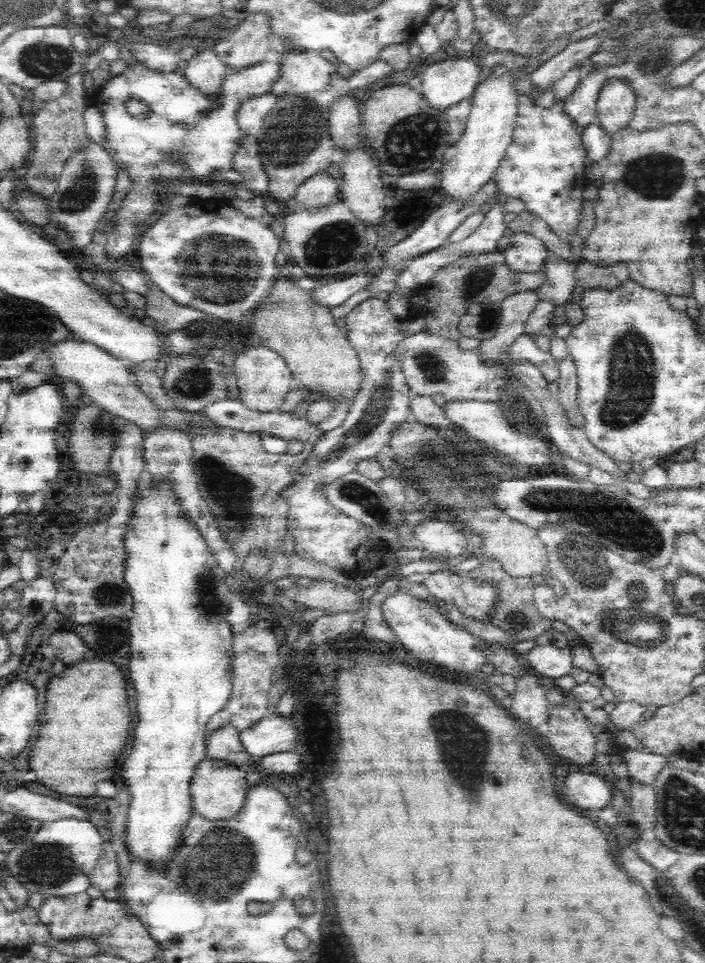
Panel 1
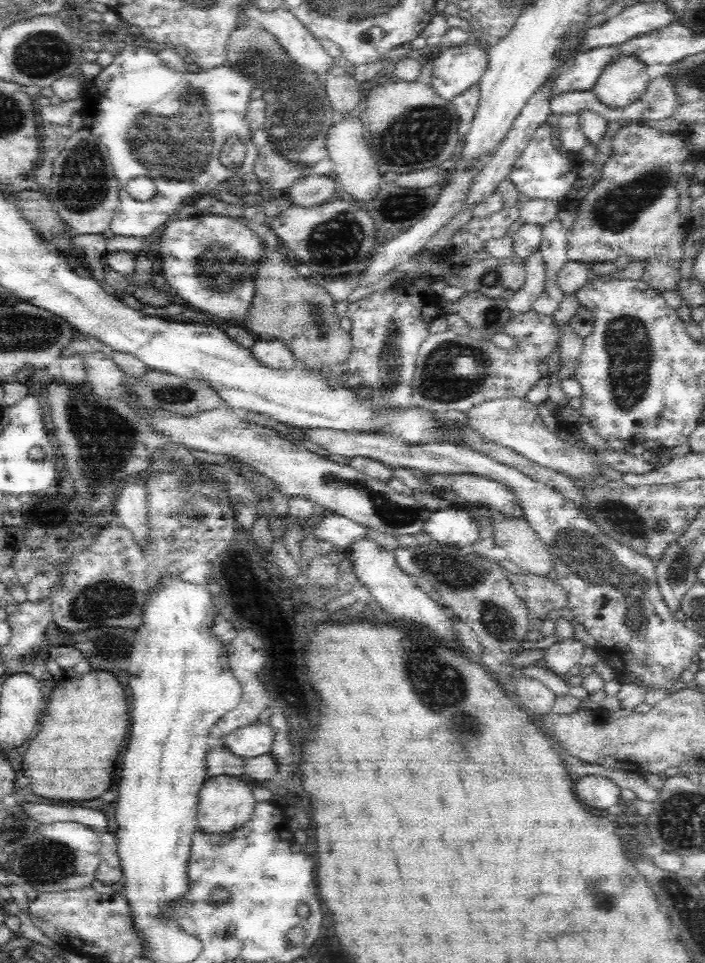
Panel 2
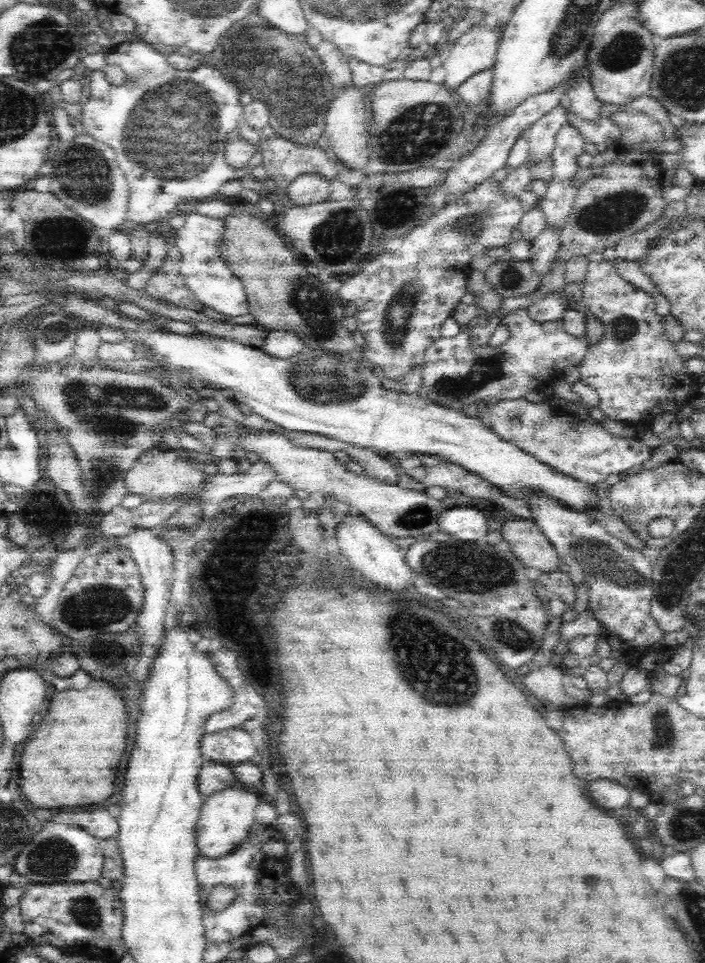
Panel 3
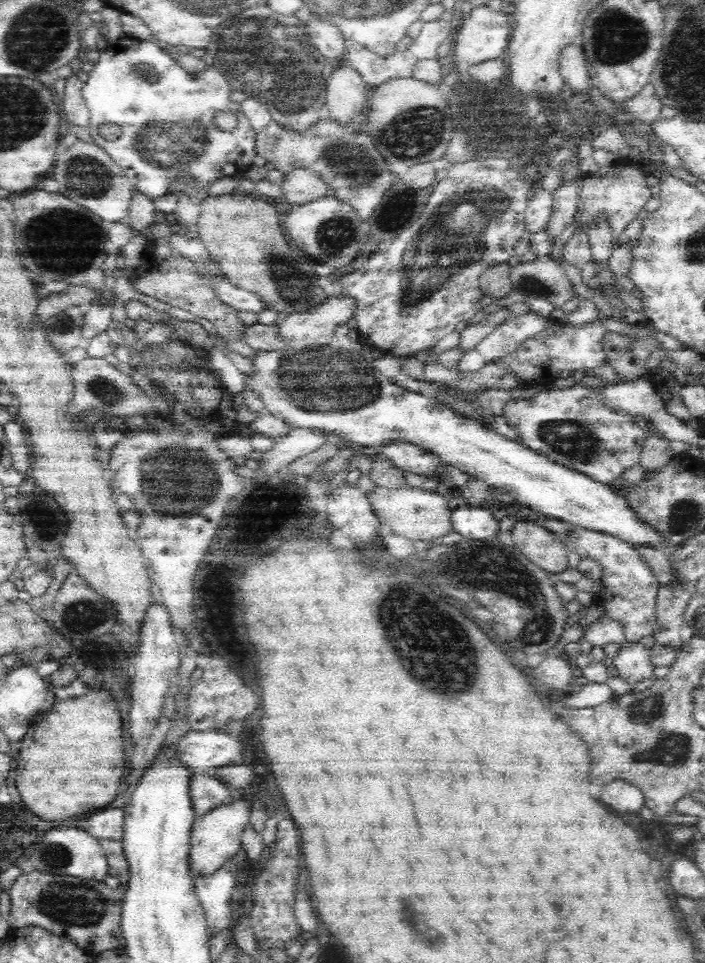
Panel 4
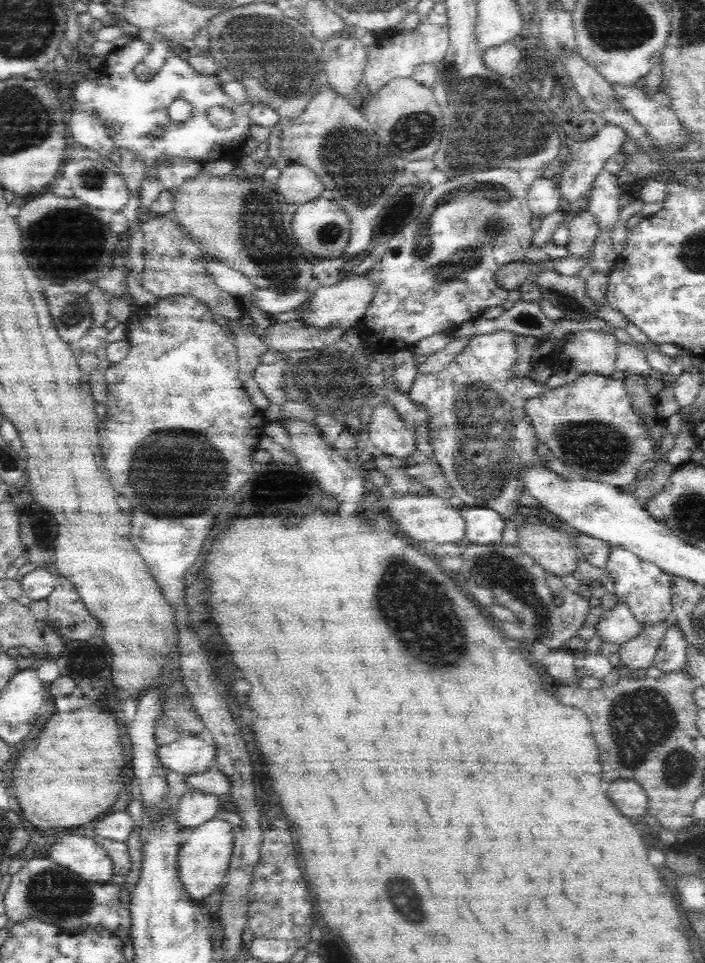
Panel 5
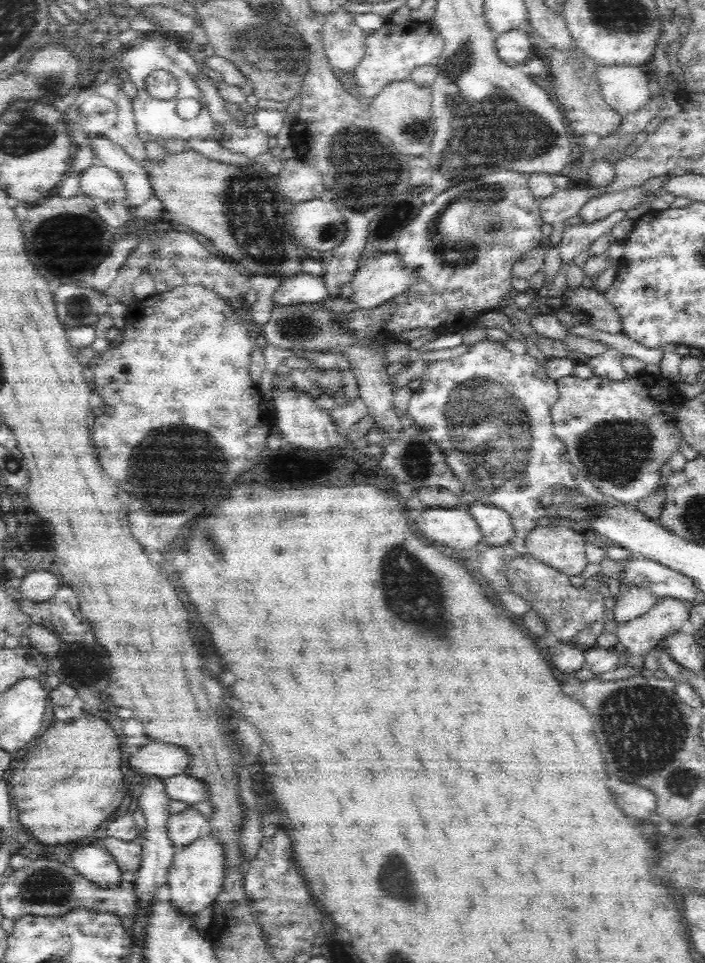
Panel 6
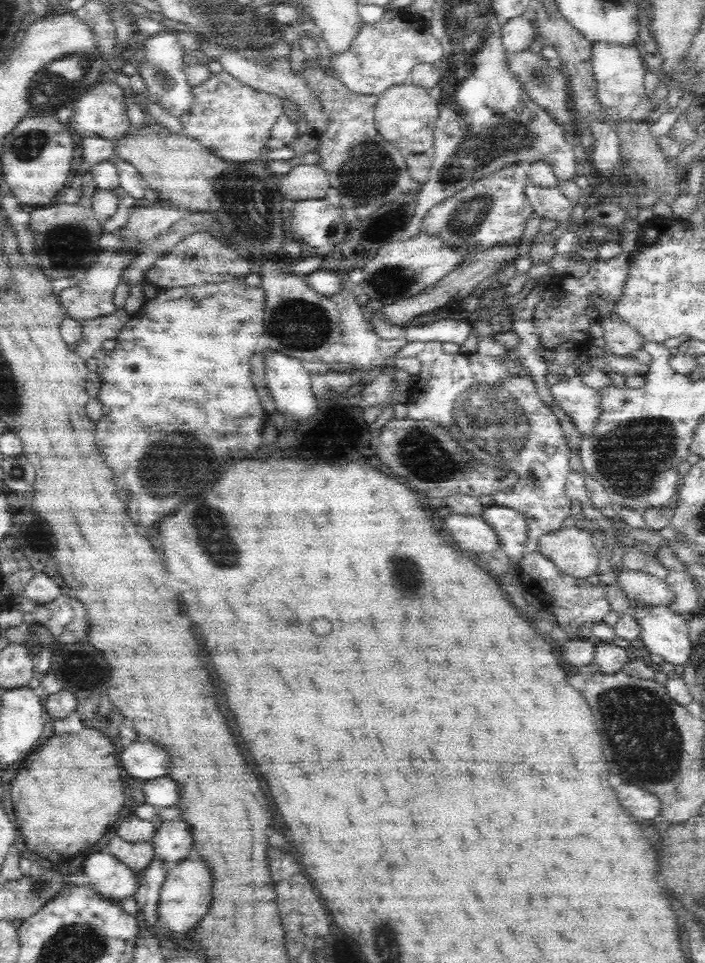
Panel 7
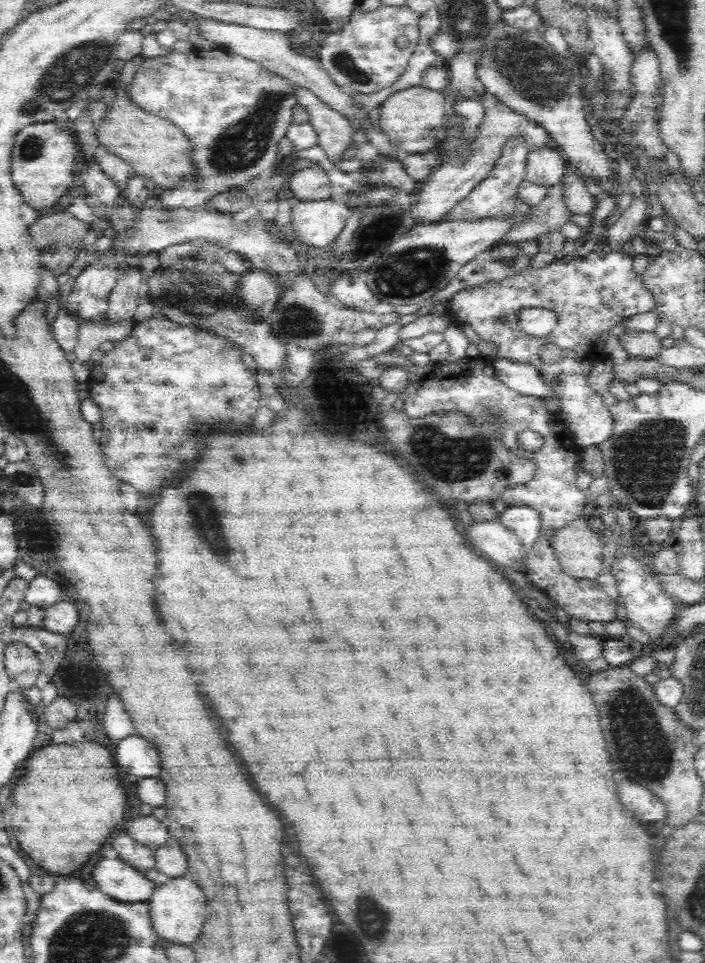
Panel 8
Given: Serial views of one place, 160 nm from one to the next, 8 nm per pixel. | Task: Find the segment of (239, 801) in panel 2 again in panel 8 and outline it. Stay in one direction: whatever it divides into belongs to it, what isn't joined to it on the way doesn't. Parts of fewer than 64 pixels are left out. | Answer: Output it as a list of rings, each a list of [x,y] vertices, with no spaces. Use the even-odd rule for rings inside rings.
[[[174,876],[166,880],[149,898],[149,913],[155,933],[174,944],[192,944],[206,921],[207,896],[202,894],[200,884],[189,876]]]

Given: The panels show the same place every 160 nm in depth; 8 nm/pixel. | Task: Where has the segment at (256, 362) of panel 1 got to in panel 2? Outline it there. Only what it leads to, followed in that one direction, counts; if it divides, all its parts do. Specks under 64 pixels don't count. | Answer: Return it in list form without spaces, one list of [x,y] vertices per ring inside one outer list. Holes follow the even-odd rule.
[[[258,340],[248,351],[258,363],[274,370],[290,370],[296,363],[292,351],[280,340]]]

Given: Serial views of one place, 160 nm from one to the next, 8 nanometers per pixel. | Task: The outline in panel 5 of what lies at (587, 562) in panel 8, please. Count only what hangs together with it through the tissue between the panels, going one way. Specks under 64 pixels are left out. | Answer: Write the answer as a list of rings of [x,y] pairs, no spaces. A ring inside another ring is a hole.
[[[535,522],[518,527],[517,537],[517,545],[546,572],[559,577],[574,572],[578,552],[570,534]]]

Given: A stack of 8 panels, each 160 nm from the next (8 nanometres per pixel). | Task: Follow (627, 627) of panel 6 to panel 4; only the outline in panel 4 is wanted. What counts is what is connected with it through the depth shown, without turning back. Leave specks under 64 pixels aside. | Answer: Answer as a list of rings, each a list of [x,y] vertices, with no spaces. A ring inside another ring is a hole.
[[[627,641],[620,643],[620,651],[613,659],[613,665],[618,669],[617,676],[628,682],[630,686],[644,680],[654,680],[650,655],[651,650],[642,644]]]

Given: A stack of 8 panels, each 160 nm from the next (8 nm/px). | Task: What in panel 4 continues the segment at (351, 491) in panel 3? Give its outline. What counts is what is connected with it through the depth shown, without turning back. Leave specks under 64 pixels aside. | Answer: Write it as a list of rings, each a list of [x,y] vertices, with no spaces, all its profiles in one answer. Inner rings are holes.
[[[405,484],[396,488],[374,486],[371,490],[365,491],[366,498],[378,520],[382,520],[390,526],[394,536],[405,536],[408,540],[441,540],[444,534],[452,531],[450,516],[452,508],[446,502],[446,496],[434,492],[426,492],[421,488],[410,488]]]

